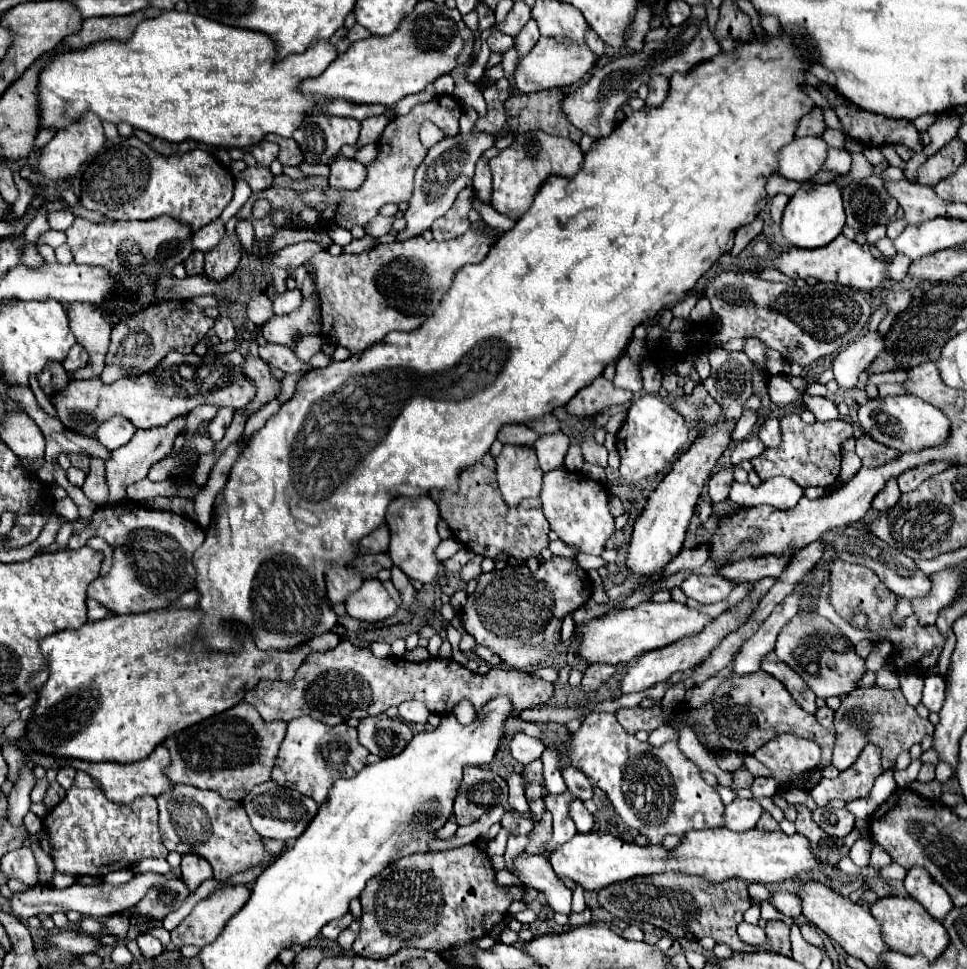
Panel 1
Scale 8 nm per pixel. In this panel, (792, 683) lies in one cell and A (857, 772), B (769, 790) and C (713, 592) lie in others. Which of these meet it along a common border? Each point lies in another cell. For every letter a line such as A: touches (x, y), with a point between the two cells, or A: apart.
A: apart
B: apart
C: apart

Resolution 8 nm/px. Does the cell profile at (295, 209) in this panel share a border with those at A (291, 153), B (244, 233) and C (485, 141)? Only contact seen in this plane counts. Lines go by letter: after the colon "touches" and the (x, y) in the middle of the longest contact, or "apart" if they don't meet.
A: apart
B: touches (252, 228)
C: touches (414, 175)

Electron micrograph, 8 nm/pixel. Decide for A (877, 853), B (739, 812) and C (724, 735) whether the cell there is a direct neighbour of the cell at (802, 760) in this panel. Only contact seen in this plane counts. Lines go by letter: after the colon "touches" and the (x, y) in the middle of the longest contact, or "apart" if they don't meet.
A: apart
B: apart
C: touches (796, 736)

